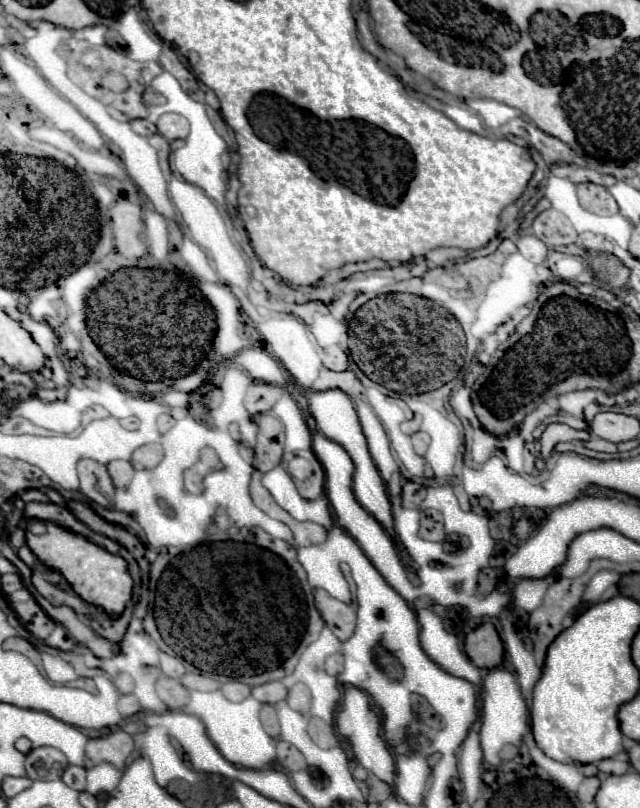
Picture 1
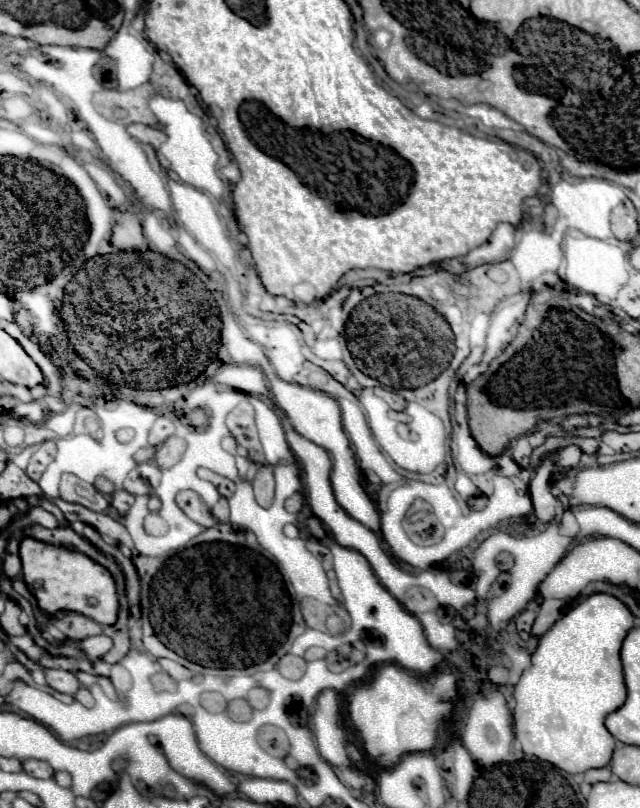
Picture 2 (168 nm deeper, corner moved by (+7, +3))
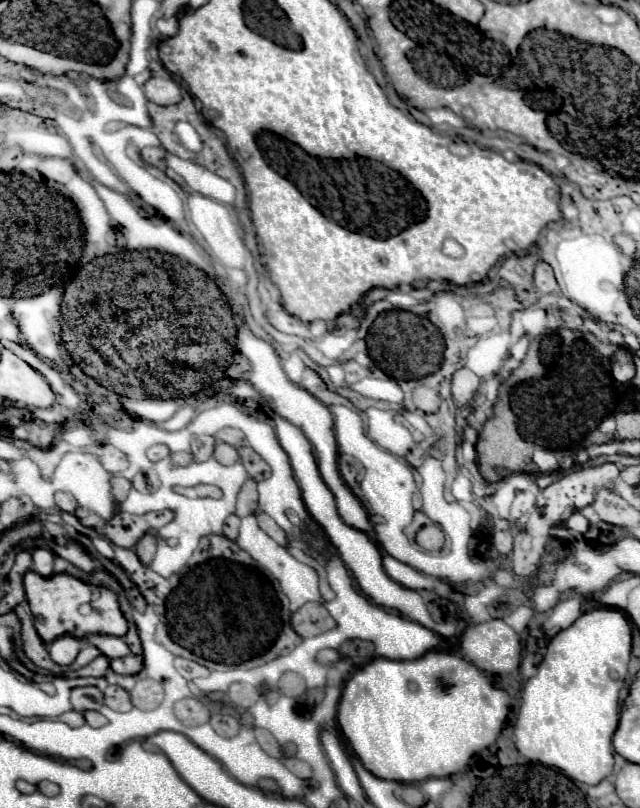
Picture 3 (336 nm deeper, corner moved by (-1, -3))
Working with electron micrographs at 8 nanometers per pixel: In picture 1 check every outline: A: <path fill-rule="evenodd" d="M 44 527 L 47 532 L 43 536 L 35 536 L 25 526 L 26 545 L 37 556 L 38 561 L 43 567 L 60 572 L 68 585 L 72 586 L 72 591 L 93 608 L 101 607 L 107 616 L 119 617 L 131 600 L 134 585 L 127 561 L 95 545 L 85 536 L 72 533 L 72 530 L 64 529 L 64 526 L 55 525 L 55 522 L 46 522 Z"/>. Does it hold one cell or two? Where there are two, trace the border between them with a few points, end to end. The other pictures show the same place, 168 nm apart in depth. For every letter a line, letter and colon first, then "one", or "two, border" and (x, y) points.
A: one

